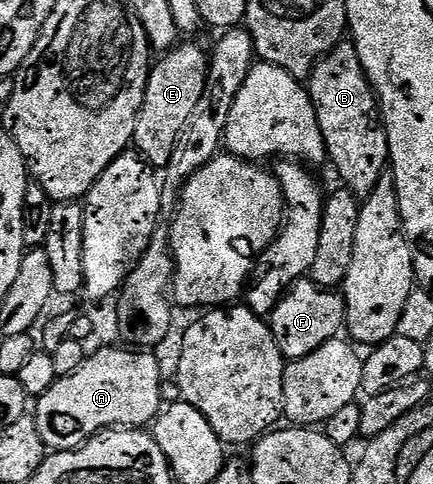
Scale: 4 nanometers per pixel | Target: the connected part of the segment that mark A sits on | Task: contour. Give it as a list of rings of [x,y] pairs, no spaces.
[[[111,347],[108,351],[99,351],[95,356],[88,358],[84,362],[82,367],[79,367],[72,375],[65,375],[56,379],[53,386],[48,389],[44,395],[38,396],[36,405],[33,407],[33,414],[35,417],[35,424],[37,425],[37,431],[41,433],[41,441],[45,441],[45,445],[52,452],[57,451],[74,451],[77,447],[82,447],[87,440],[92,439],[93,436],[99,434],[101,431],[106,431],[113,427],[133,427],[136,429],[143,429],[148,426],[158,416],[161,410],[161,402],[159,403],[159,398],[162,397],[163,391],[159,386],[162,385],[163,379],[159,376],[159,363],[151,355],[146,355],[146,350],[143,349],[127,349],[131,351],[118,351],[117,348]]]

